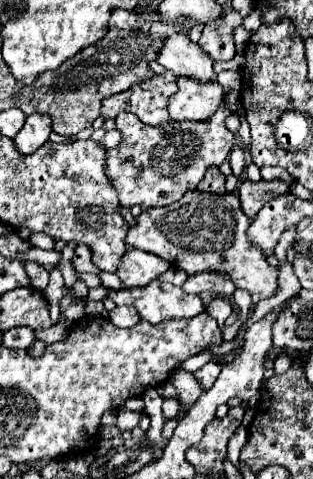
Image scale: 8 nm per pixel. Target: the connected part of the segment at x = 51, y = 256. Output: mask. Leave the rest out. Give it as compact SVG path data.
M36 248L36 250L32 250L32 254L28 254L28 258L20 258L20 260L24 260L24 262L28 262L28 260L36 260L36 262L40 262L46 270L50 270L50 268L54 268L54 266L58 264L58 260L60 260L60 252Z

